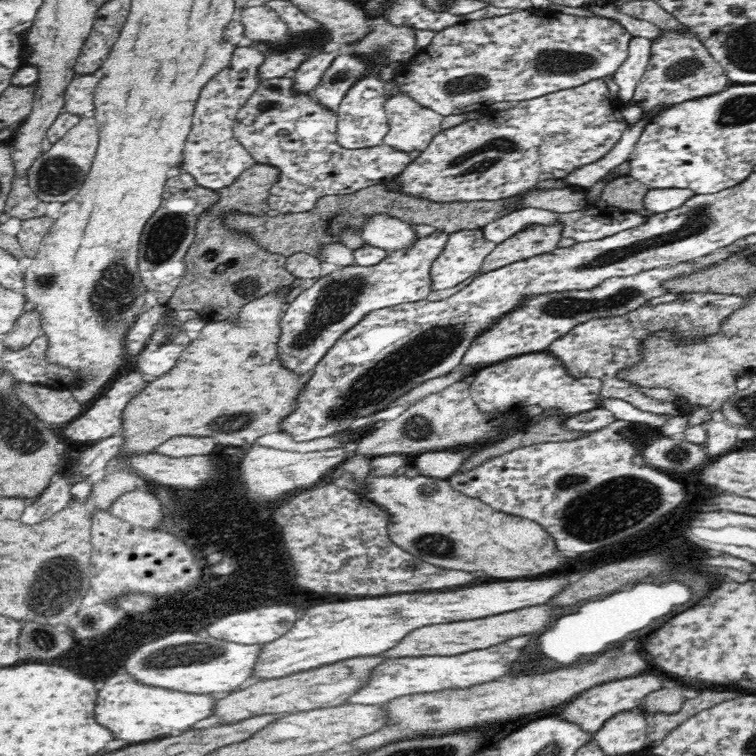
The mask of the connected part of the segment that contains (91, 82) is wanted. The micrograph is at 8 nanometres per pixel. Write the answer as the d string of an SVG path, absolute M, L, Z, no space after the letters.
M94 73L75 76L65 90L63 112L69 112L74 116L82 117L84 112L93 110L93 92L98 83L99 80Z

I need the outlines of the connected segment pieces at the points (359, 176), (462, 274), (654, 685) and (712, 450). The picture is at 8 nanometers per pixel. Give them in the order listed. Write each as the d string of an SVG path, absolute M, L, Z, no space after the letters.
M291 78L261 79L258 89L237 112L234 136L257 163L276 167L280 174L269 190L269 208L280 213L303 213L323 196L345 195L396 178L413 160L409 153L381 143L369 149L346 149L336 141L336 112L318 103L311 94L297 94Z
M482 229L449 234L440 256L432 262L431 290L448 289L477 275L483 260L496 245L483 235Z
M644 674L644 676L636 676L636 678L626 678L620 682L606 682L606 684L585 690L578 697L566 703L566 708L564 708L560 719L576 723L580 729L594 734L602 728L606 720L610 720L618 712L626 712L626 710L630 712L630 710L640 708L648 695L656 690L662 690L664 686L666 686L666 680L656 674Z
M712 416L711 419L703 422L708 438L703 444L706 451L707 460L728 454L732 450L741 447L737 438L737 430L726 423L720 416Z

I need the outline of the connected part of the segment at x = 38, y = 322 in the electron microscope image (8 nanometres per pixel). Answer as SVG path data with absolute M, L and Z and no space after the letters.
M34 308L25 310L16 320L16 326L9 335L2 336L3 347L11 348L11 350L22 350L26 348L32 340L41 336L42 317L40 313L36 313Z

